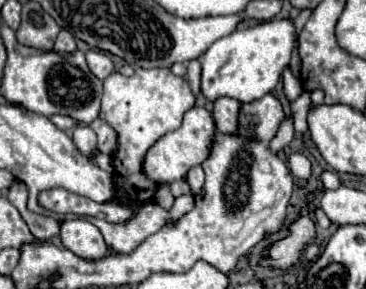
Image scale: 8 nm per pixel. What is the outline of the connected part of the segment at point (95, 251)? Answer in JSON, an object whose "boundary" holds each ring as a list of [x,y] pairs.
{"boundary":[[[84,218],[62,222],[60,238],[62,238],[62,244],[70,252],[74,252],[76,256],[86,258],[86,260],[104,258],[108,252],[108,246],[102,238],[102,232]]]}

